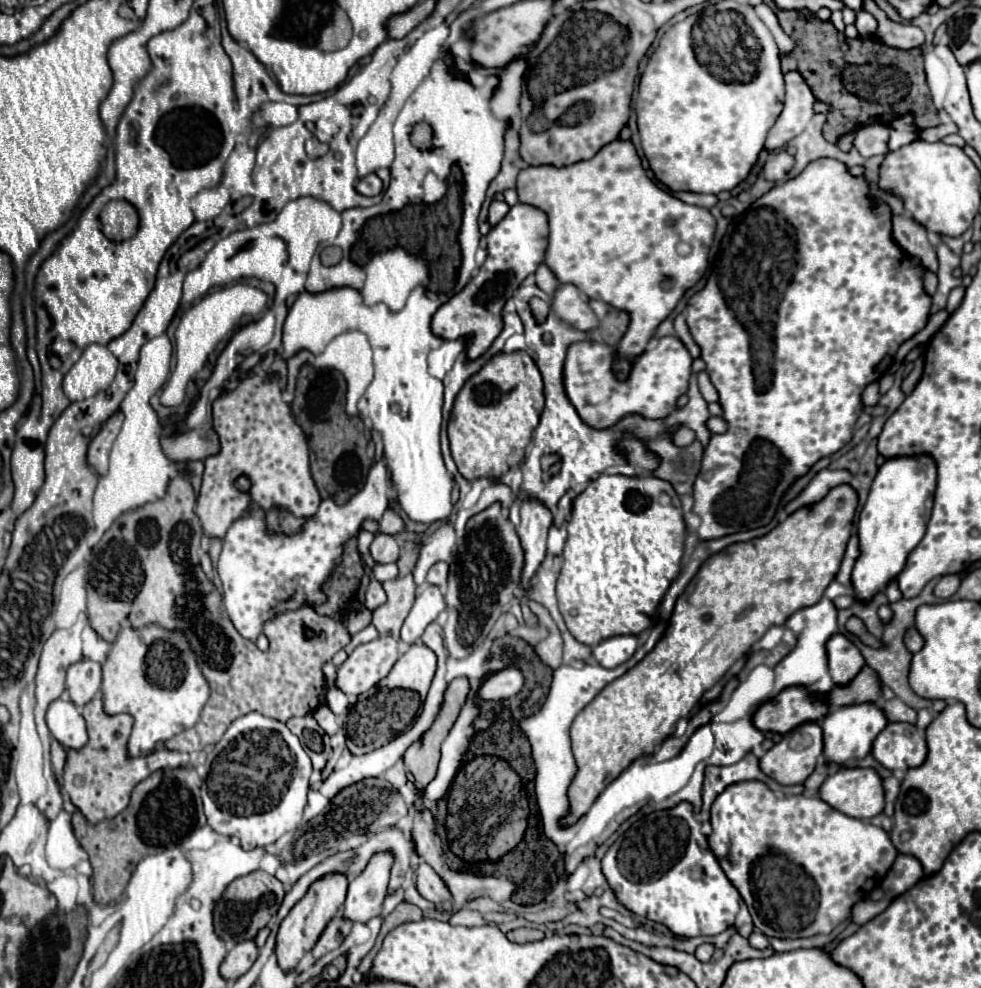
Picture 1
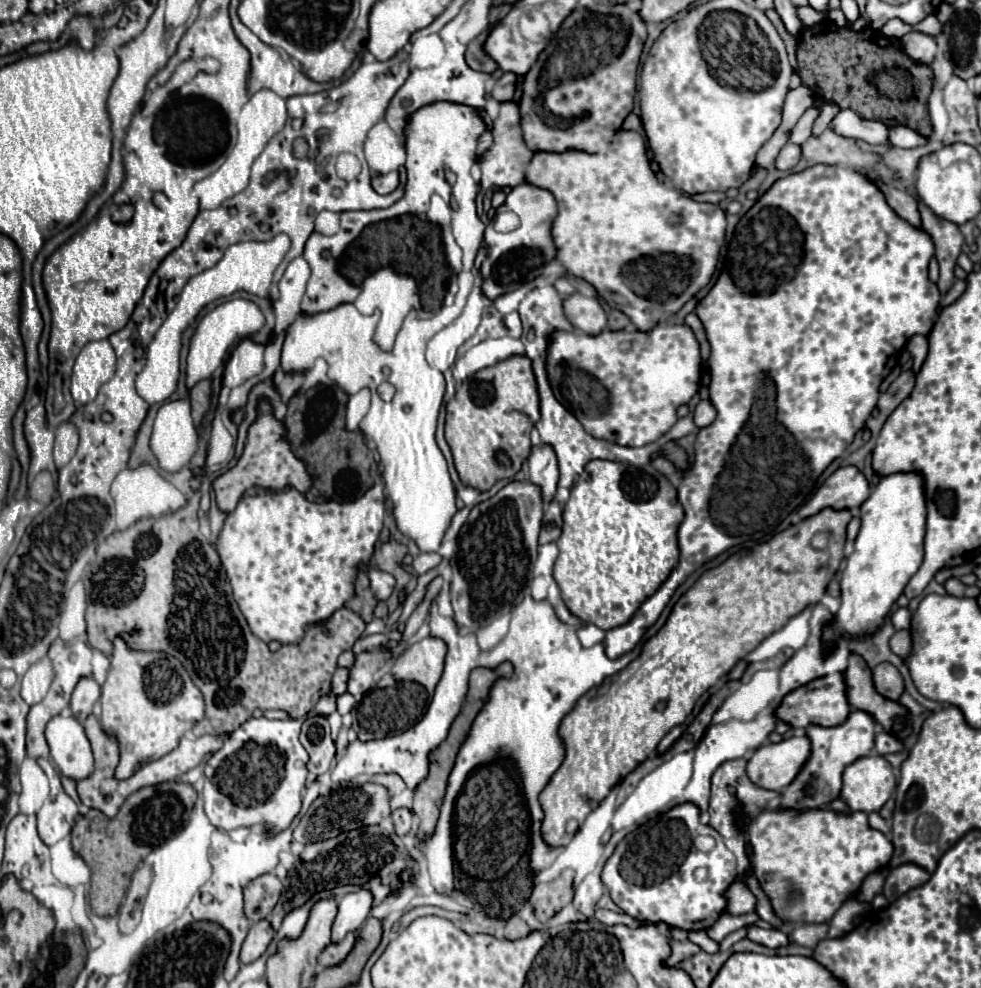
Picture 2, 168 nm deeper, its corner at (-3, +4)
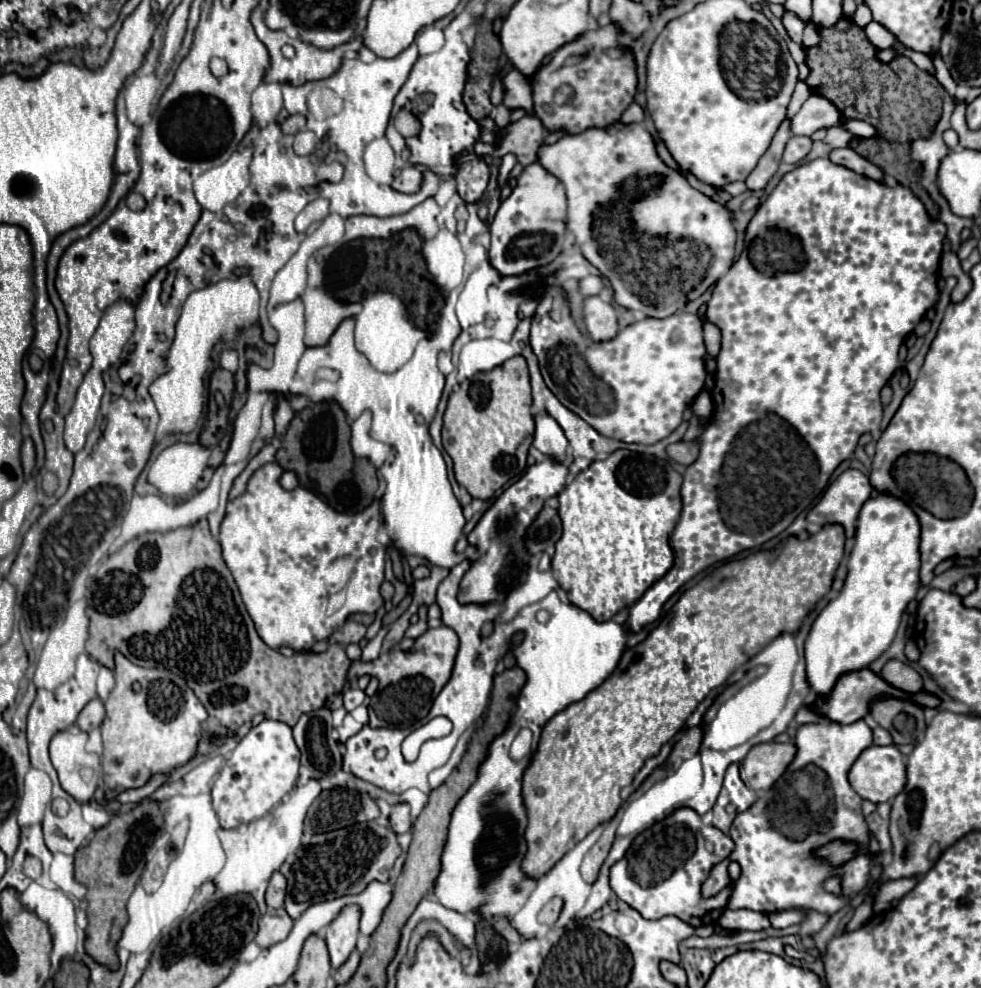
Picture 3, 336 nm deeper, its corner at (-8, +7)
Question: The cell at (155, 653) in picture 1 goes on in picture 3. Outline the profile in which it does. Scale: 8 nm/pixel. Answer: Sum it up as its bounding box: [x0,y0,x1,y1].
[101,652,207,800]

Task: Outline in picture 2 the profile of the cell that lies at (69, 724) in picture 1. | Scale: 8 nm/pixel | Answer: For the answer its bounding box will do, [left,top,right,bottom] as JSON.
[46,715,94,781]

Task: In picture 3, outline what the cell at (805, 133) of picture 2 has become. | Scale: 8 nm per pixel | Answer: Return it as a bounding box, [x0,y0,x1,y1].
[791,94,841,136]

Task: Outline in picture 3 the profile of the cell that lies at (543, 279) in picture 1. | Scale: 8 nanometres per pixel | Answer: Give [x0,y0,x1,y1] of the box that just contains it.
[579,276,603,296]

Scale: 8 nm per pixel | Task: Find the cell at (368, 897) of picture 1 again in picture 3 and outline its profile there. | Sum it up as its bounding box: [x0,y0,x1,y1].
[323,906,361,970]

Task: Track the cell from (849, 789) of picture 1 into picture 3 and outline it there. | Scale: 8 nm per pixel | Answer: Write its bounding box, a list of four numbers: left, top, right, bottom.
[849,744,907,804]

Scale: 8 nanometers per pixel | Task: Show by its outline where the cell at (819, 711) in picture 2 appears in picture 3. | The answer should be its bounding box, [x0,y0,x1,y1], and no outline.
[817,668,941,724]

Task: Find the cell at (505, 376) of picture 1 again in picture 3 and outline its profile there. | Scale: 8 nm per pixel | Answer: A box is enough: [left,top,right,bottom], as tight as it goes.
[441,356,533,498]

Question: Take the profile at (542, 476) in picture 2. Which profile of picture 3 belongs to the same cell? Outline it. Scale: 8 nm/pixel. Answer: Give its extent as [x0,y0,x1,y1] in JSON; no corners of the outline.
[533,414,567,458]

